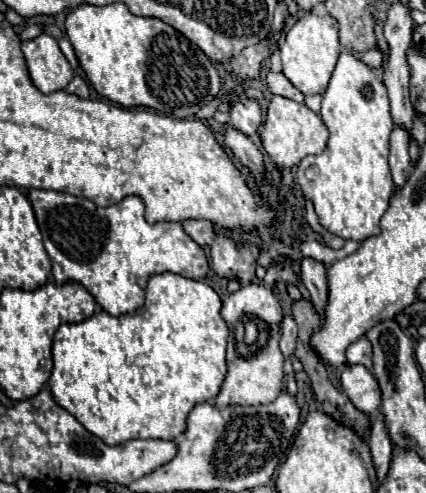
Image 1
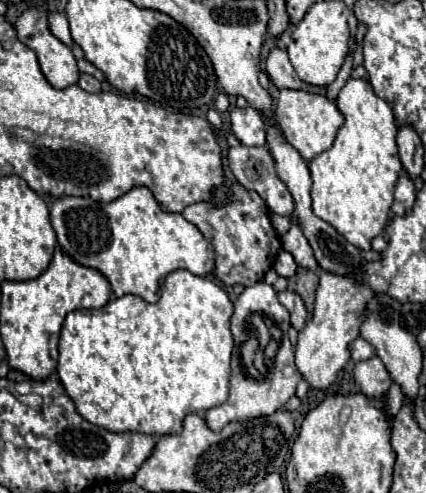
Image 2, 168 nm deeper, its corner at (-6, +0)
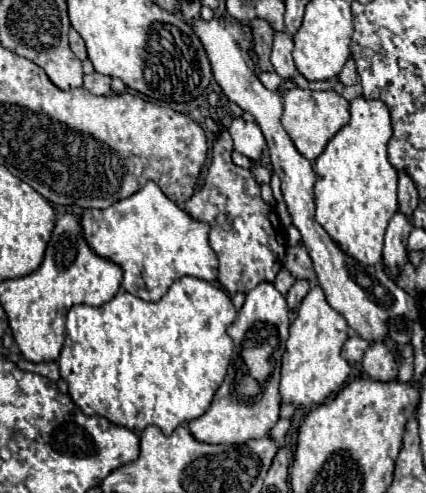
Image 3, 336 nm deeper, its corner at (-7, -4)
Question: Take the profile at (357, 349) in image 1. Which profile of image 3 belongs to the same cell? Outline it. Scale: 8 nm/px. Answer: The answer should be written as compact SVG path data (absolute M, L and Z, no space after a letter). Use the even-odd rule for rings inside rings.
M353 335L353 337L349 337L349 339L345 341L341 355L343 355L347 361L361 361L361 357L363 357L363 353L365 353L367 347L369 347L369 341Z

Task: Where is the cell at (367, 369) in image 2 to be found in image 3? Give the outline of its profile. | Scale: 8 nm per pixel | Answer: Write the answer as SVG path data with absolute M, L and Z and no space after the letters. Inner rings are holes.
M375 341L365 351L363 369L375 381L391 381L397 377L399 371L397 353L385 341Z

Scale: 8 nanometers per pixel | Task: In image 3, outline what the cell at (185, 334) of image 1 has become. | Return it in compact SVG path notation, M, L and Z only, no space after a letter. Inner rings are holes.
M181 277L177 279L167 295L159 301L159 303L147 303L143 299L139 299L137 295L131 295L127 291L119 291L111 301L99 305L99 307L89 307L89 305L73 305L69 311L67 311L67 335L65 335L65 345L61 349L61 355L57 359L57 365L59 365L59 371L61 371L61 377L67 381L69 385L69 395L71 399L77 403L77 407L85 413L85 415L101 415L105 419L109 419L111 423L115 425L123 425L127 429L137 429L137 431L143 431L143 427L147 425L157 425L165 435L171 435L173 429L179 425L179 423L185 423L185 421L191 421L191 419L197 419L199 415L203 415L207 411L207 407L211 405L211 399L217 391L217 387L221 385L225 373L227 373L227 367L231 363L231 353L233 353L233 339L227 335L227 327L235 321L237 317L237 311L229 299L229 295L217 287L215 283L209 283L209 281L201 281L201 279L195 279L195 277Z

